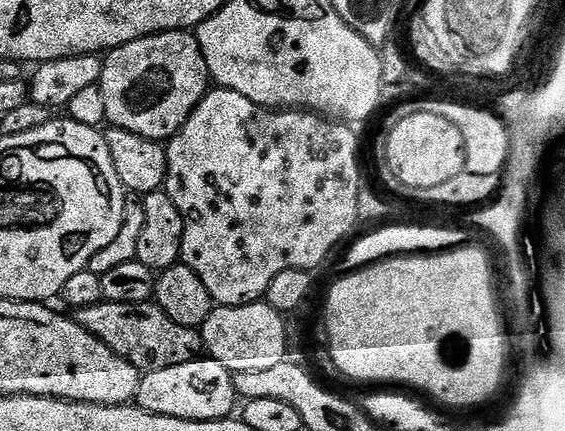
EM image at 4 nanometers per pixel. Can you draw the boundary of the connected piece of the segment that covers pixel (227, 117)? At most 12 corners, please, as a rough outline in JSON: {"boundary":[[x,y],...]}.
{"boundary":[[212,87],[166,145],[217,306],[355,225],[355,128]]}

